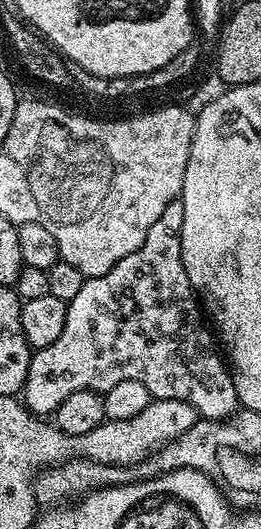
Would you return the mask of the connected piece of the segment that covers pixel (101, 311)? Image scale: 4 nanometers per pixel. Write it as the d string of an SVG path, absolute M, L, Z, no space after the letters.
M175 201L163 209L159 221L151 225L143 245L139 245L135 253L123 257L123 261L107 273L84 280L79 293L68 302L63 333L59 333L52 345L38 347L32 352L23 388L23 402L30 411L45 417L48 411L49 414L56 412L57 407L63 405L71 393L79 393L79 389L103 393L111 389L111 385L128 379L141 381L153 399L187 401L203 419L227 419L238 410L230 368L215 342L214 332L205 328L198 296L183 269L182 229L183 205Z

